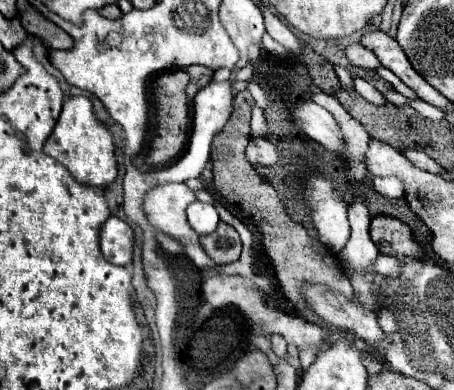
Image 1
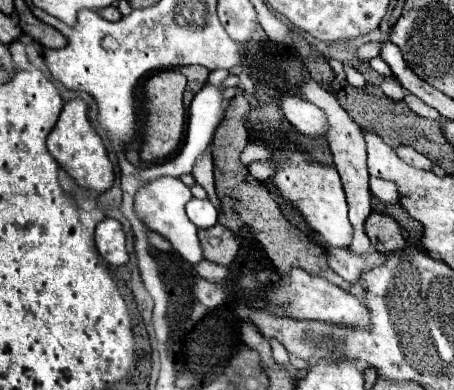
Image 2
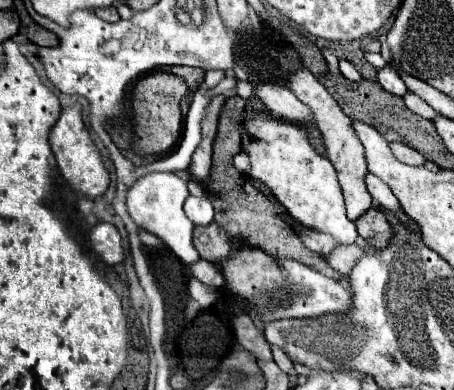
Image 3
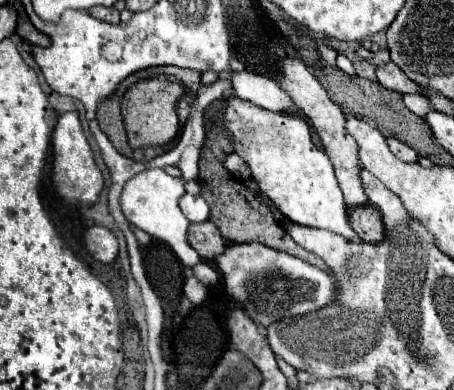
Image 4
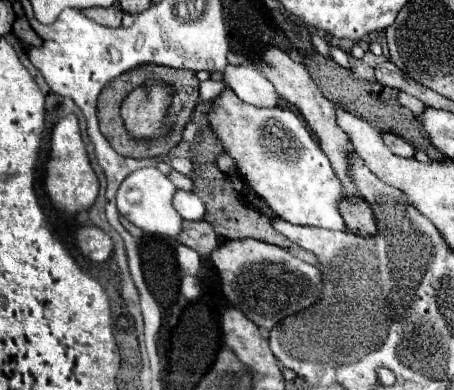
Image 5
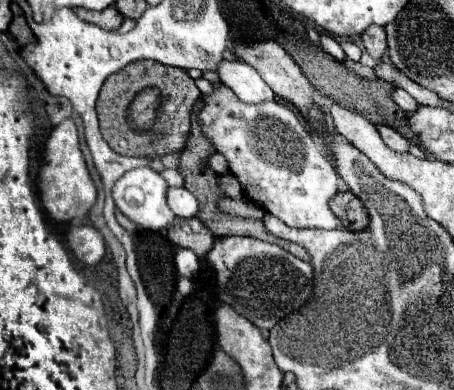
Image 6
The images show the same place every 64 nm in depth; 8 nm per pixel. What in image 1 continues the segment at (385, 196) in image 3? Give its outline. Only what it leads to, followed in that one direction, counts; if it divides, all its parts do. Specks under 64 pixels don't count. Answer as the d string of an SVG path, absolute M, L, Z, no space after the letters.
M398 176L372 178L372 186L386 198L404 198L404 182Z

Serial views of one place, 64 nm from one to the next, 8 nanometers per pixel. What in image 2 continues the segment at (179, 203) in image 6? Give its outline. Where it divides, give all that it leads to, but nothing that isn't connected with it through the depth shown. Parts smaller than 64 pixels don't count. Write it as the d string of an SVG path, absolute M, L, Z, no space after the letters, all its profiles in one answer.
M198 198L190 200L186 204L186 214L198 230L208 230L218 222L218 212L210 204L210 200L198 200Z

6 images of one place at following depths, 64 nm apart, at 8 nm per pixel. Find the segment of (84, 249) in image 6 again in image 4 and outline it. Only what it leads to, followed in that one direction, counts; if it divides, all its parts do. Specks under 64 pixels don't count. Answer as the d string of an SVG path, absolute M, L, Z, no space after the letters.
M90 226L84 234L84 244L88 252L104 264L110 264L118 258L118 238L104 226Z

